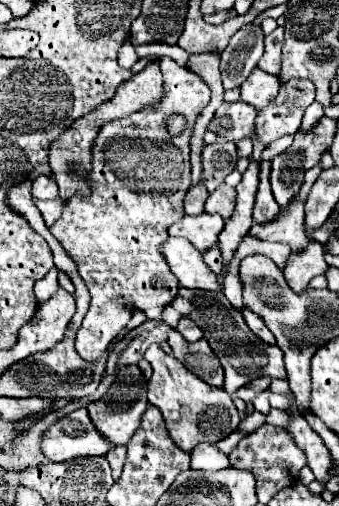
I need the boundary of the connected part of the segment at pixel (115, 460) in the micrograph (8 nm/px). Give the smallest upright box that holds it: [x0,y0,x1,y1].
[106,446,126,478]

